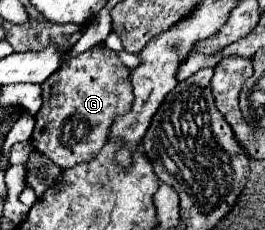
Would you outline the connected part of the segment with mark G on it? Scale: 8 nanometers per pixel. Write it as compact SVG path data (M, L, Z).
M104 43L70 59L58 73L42 83L42 109L36 115L34 149L62 169L92 161L106 143L106 133L118 113L130 109L130 69Z

